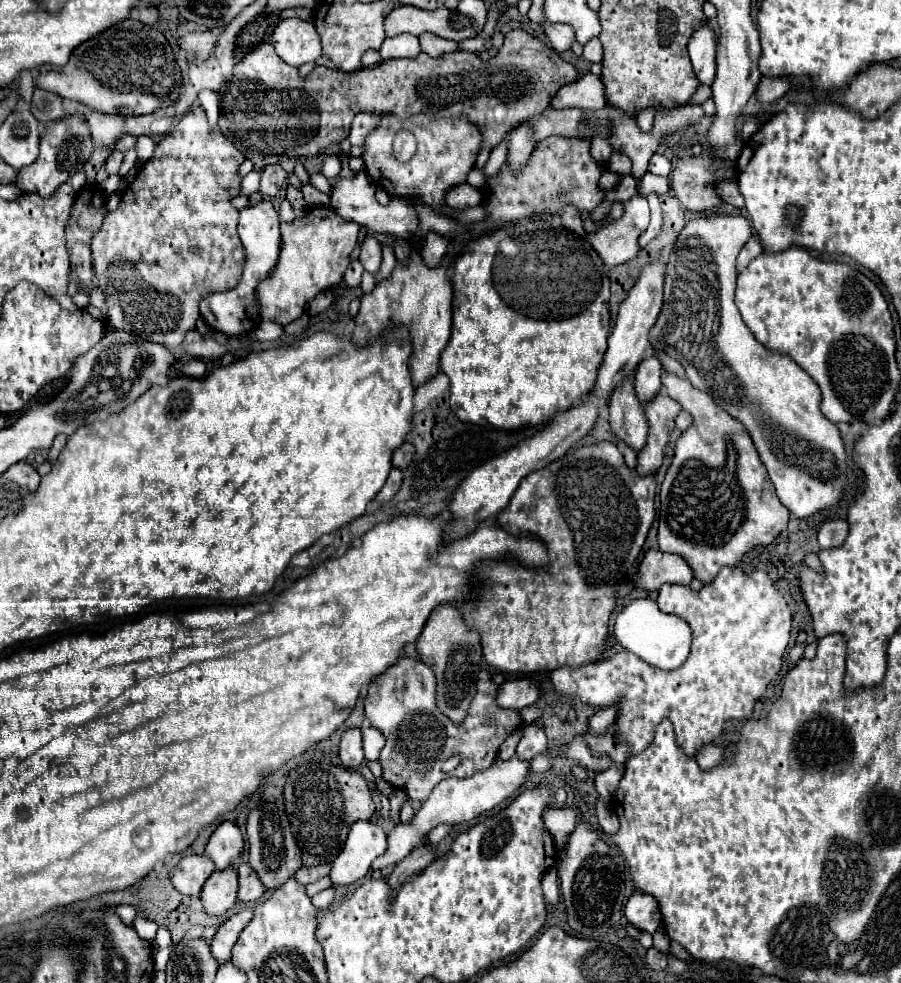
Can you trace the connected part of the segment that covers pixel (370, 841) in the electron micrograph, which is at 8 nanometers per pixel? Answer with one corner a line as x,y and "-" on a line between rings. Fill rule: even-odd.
356,821
350,827
344,849
332,863
330,879
334,885
348,885
362,879
372,861
386,851
386,833
374,821

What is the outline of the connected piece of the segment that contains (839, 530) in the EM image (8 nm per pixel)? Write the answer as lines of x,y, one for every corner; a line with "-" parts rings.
834,519
834,521
826,521
820,531
818,531
818,545
820,549
832,549
832,547
840,547
844,543
848,535
848,523
844,519

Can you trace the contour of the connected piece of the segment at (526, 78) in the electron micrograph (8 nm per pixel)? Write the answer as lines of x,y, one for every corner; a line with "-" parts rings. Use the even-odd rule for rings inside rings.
514,29
506,33
502,47
506,47
506,59
502,53
488,61
468,51
454,51
442,57
420,53
416,59
386,59
352,73
316,67
310,77
300,77
296,67
286,65
272,49
272,43
266,41
234,67
234,75
228,81
222,81
218,91
222,101
218,125
224,131
252,129
236,147
254,163
256,171
264,169
262,161
304,159
318,155
330,143
340,143
348,137
352,117
358,111
394,113
400,119
422,111
440,111
442,117
466,115
484,133
484,149
480,153
490,155
508,131
542,113
556,91
568,83
568,63
528,31
-
260,83
270,83
272,89
-
496,105
508,107
508,113
498,113
498,121
-
260,147
264,155
248,155
248,151

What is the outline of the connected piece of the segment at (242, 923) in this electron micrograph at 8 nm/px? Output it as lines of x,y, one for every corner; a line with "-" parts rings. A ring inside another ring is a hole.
242,909
236,915
232,915
230,919
226,919
222,923
222,927
218,927
214,939
210,941
210,953
216,955
218,965
224,965
230,961
230,951
240,935
240,931
248,925
248,921
252,919
252,911
250,909

